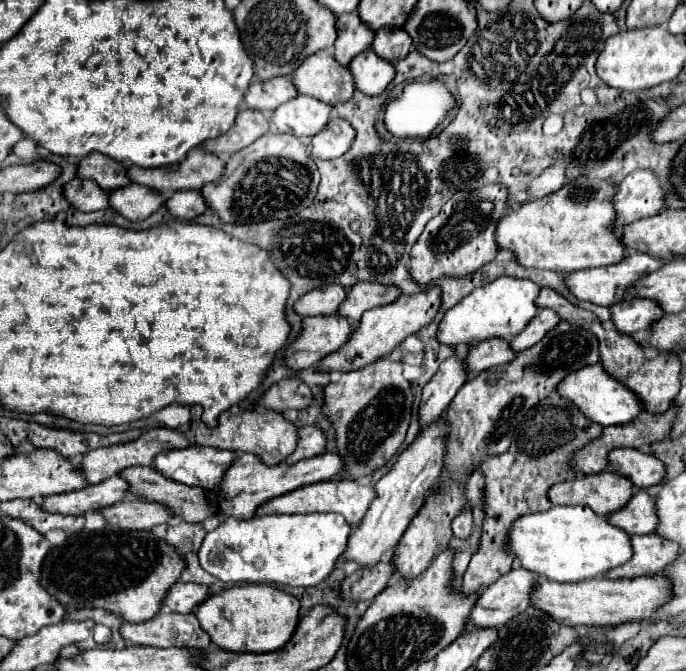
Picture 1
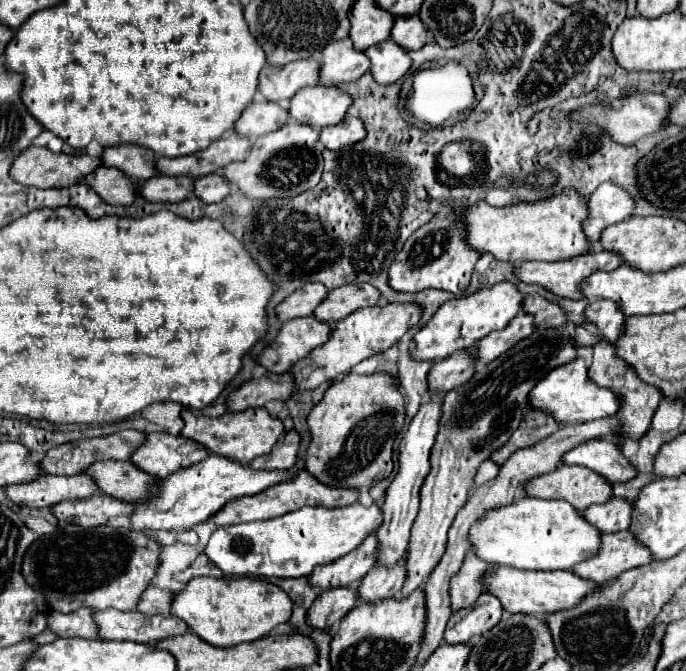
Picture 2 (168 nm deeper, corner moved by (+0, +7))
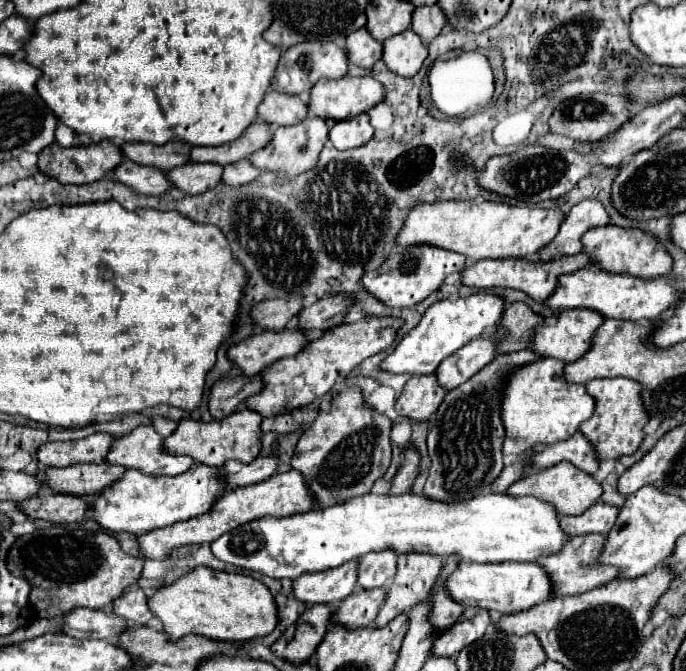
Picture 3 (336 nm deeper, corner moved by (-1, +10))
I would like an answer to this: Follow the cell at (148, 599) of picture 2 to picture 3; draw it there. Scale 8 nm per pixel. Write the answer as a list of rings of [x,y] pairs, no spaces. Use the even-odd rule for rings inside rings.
[[[132,588],[128,592],[124,592],[114,604],[112,610],[126,618],[128,624],[136,624],[136,626],[144,626],[154,618],[154,612],[148,608],[148,596],[144,594],[142,588]]]

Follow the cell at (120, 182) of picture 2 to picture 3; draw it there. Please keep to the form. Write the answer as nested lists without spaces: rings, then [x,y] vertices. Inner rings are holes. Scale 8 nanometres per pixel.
[[[122,160],[114,168],[112,174],[116,182],[126,184],[130,190],[134,190],[136,194],[144,194],[144,196],[158,196],[166,188],[172,186],[170,180],[166,180],[164,172],[154,170],[150,166],[140,166],[132,160]]]

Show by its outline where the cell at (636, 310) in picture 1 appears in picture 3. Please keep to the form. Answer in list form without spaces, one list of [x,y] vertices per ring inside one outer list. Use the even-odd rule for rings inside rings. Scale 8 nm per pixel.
[[[572,308],[572,310],[560,312],[556,326],[538,326],[536,328],[536,334],[534,334],[530,348],[534,348],[534,352],[538,352],[542,356],[554,356],[564,362],[574,362],[590,350],[594,332],[598,326],[604,324],[604,320],[606,318],[600,312],[590,312],[588,308]]]

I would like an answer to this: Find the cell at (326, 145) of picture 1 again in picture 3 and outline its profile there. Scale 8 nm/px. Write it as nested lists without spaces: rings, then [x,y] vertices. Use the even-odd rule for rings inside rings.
[[[360,114],[352,120],[336,122],[330,130],[330,140],[336,150],[350,150],[366,144],[372,138],[374,130],[368,122],[368,114]]]

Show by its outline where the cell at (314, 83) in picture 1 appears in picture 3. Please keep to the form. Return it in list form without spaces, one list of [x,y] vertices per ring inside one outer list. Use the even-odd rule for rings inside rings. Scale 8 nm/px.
[[[360,28],[348,34],[346,54],[350,64],[356,64],[360,68],[372,68],[372,64],[382,58],[382,44],[374,42],[374,38],[366,32],[366,28]]]

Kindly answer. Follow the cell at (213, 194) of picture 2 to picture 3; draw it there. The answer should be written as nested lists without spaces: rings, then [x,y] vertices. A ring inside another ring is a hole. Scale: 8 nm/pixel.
[[[238,160],[234,164],[228,164],[222,172],[222,184],[232,186],[232,188],[240,188],[242,184],[248,184],[250,180],[254,180],[258,176],[258,168],[254,168],[248,160]]]

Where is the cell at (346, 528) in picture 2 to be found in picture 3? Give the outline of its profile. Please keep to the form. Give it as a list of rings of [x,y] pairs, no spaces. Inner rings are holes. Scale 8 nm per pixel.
[[[366,494],[352,498],[344,504],[336,504],[330,508],[314,508],[304,514],[292,514],[286,518],[258,518],[248,524],[242,524],[230,532],[224,532],[216,538],[210,548],[212,554],[228,564],[238,568],[256,570],[270,578],[298,578],[306,572],[318,572],[326,568],[336,568],[352,558],[360,558],[368,552],[378,552],[386,548],[394,548],[398,554],[402,552],[430,552],[440,556],[450,556],[452,552],[458,558],[466,558],[472,562],[534,562],[542,556],[556,554],[564,548],[568,536],[560,526],[560,516],[550,502],[538,500],[534,496],[508,496],[508,494],[486,494],[476,496],[466,502],[436,502],[428,500],[420,494]]]

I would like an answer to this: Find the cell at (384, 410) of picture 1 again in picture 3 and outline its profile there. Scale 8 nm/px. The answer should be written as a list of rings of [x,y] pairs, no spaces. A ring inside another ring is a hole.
[[[348,386],[332,398],[330,410],[320,410],[312,426],[302,432],[292,458],[292,468],[302,472],[318,506],[334,506],[364,496],[390,466],[390,430],[392,420],[368,406],[362,398],[362,388]]]

